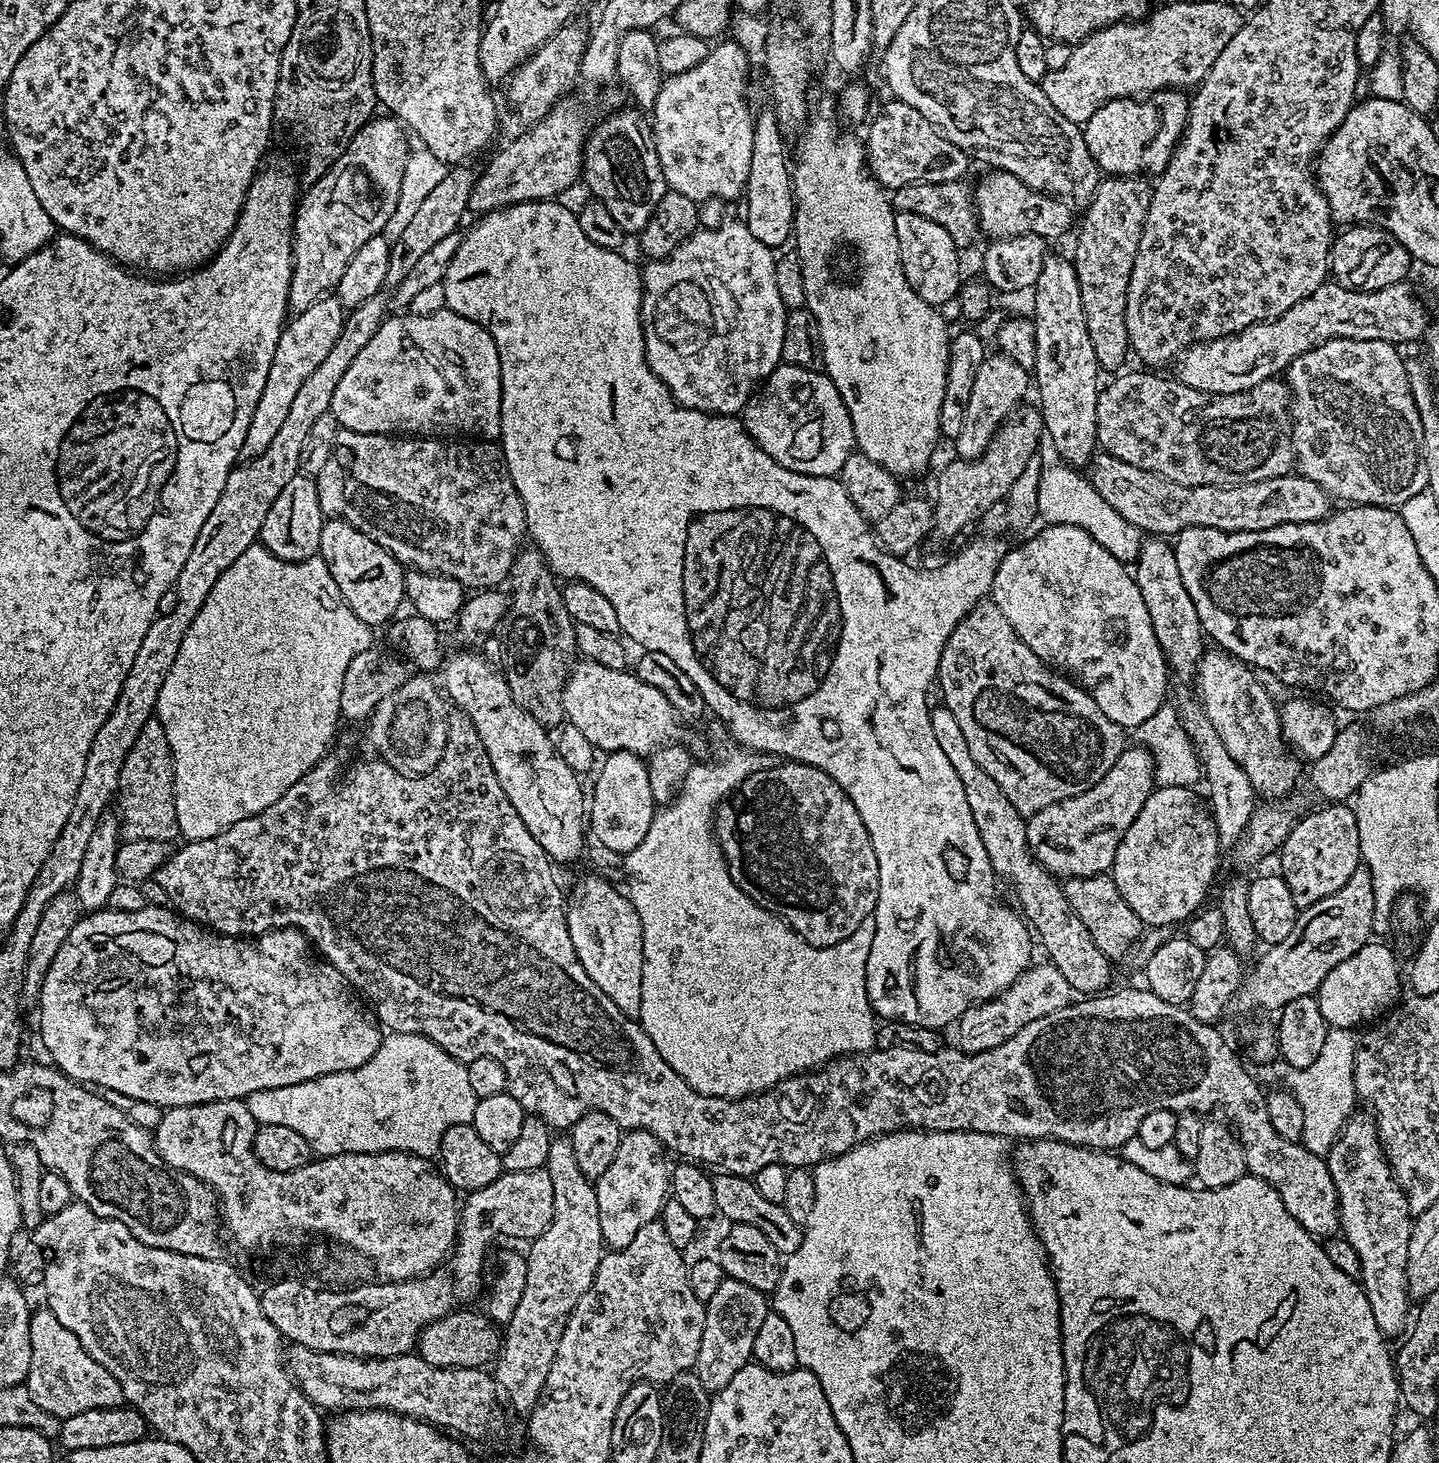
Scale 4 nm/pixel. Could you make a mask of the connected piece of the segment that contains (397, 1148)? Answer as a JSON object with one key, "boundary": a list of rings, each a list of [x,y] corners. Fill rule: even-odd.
{"boundary":[[[393,1032],[381,1039],[374,1058],[370,1062],[366,1062],[363,1068],[326,1074],[313,1080],[298,1082],[294,1086],[258,1090],[246,1097],[246,1103],[250,1114],[254,1114],[257,1125],[290,1126],[290,1130],[298,1130],[298,1134],[302,1134],[302,1138],[306,1138],[310,1142],[313,1153],[320,1158],[337,1156],[338,1154],[350,1154],[351,1152],[409,1152],[412,1156],[432,1158],[439,1153],[442,1134],[446,1134],[446,1130],[450,1130],[450,1126],[472,1123],[477,1099],[478,1097],[474,1094],[474,1089],[470,1086],[468,1069],[461,1061],[456,1060],[450,1054],[446,1054],[446,1050],[442,1050],[437,1044],[430,1042],[424,1036],[415,1036],[405,1032]]]}

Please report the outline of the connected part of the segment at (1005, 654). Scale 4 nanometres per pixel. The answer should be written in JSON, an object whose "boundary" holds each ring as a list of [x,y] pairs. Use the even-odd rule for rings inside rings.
{"boundary":[[[991,602],[974,605],[970,614],[966,614],[962,618],[962,622],[958,622],[958,626],[954,626],[954,630],[942,650],[938,688],[939,684],[940,692],[944,695],[943,707],[948,708],[950,714],[954,714],[958,727],[962,729],[962,735],[970,745],[970,754],[974,754],[974,762],[978,762],[978,766],[982,766],[982,770],[986,770],[986,774],[990,774],[990,778],[994,778],[994,782],[998,782],[998,786],[1002,786],[1002,794],[1006,794],[1006,798],[1010,798],[1010,802],[1014,802],[1014,810],[1018,810],[1025,818],[1038,814],[1038,810],[1046,810],[1046,806],[1054,806],[1054,802],[1074,798],[1078,794],[1090,790],[1098,782],[1102,782],[1106,770],[1110,770],[1110,766],[1114,766],[1114,762],[1118,762],[1118,758],[1125,750],[1125,729],[1110,722],[1110,718],[1106,718],[1106,714],[1102,714],[1102,710],[1098,710],[1098,702],[1094,702],[1094,698],[1087,688],[1081,688],[1075,679],[1053,670],[1040,660],[1038,654],[1034,654],[1034,650],[1030,650],[1030,646],[1026,646],[1026,642],[1022,642],[1022,638],[1018,638],[1014,626],[1010,626],[1010,622],[1006,622],[1006,614],[1002,614],[1002,610],[998,610],[998,606]]]}

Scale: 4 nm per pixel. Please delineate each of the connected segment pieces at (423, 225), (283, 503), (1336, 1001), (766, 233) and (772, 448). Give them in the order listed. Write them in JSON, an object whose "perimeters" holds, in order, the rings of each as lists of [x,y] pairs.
{"perimeters":[[[[472,166],[449,167],[446,178],[442,178],[442,182],[438,182],[438,186],[434,186],[434,191],[422,201],[422,206],[418,206],[406,230],[402,230],[402,234],[398,234],[398,238],[391,241],[390,266],[386,269],[385,289],[394,290],[398,287],[402,278],[406,278],[410,270],[414,270],[418,258],[423,258],[439,240],[446,238],[446,234],[454,234],[461,227],[459,224],[468,212],[470,194],[474,190],[474,182],[478,175],[477,169],[468,167]]],[[[297,474],[286,482],[282,494],[274,498],[274,506],[270,506],[270,514],[266,514],[266,522],[262,522],[259,543],[276,555],[279,560],[308,560],[317,555],[322,542],[322,526],[325,514],[318,502],[318,490],[315,479],[311,476]]],[[[1369,942],[1362,946],[1356,954],[1351,955],[1346,961],[1330,970],[1319,991],[1315,994],[1318,1006],[1322,1006],[1322,1018],[1326,1018],[1329,1026],[1353,1030],[1359,1029],[1359,1024],[1371,1025],[1373,1022],[1379,1021],[1385,1014],[1393,1011],[1401,999],[1399,996],[1400,964],[1396,961],[1395,954],[1386,945],[1376,944],[1376,942]]],[[[775,107],[759,109],[754,126],[754,158],[750,158],[750,178],[746,189],[748,217],[746,223],[750,234],[758,238],[767,248],[779,250],[794,236],[796,223],[796,198],[792,194],[790,156],[784,153],[785,133],[776,117]]],[[[782,362],[769,374],[767,380],[759,385],[758,391],[748,397],[748,405],[743,410],[742,419],[744,429],[748,431],[752,441],[766,454],[770,454],[774,462],[807,476],[835,477],[848,455],[856,448],[854,426],[842,402],[842,394],[838,394],[834,382],[823,371],[811,372]]]]}

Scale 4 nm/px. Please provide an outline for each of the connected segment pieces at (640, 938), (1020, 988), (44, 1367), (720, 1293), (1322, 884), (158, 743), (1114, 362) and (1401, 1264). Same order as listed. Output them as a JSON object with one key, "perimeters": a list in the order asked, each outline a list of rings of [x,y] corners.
{"perimeters":[[[[588,876],[576,884],[566,900],[568,929],[570,942],[574,942],[574,954],[578,954],[578,962],[582,962],[582,970],[590,974],[590,982],[622,1010],[622,1014],[636,1018],[642,1006],[642,966],[644,965],[644,931],[642,918],[638,918],[638,910],[634,910],[631,900],[623,891],[620,892],[608,880],[600,876]]],[[[1051,962],[1043,963],[1033,963],[1005,992],[998,993],[991,1000],[973,1004],[961,1014],[958,1021],[960,1051],[981,1052],[1002,1046],[1002,1042],[1006,1042],[1006,1038],[1014,1038],[1022,1026],[1030,1026],[1030,1022],[1035,1022],[1037,1018],[1046,1018],[1046,1014],[1054,1014],[1054,1010],[1062,1010],[1073,1003],[1074,993],[1070,982],[1062,978]]],[[[40,1306],[33,1311],[30,1318],[30,1370],[26,1385],[34,1402],[58,1417],[82,1414],[82,1410],[98,1410],[99,1408],[118,1408],[125,1403],[122,1386],[78,1342],[58,1318],[54,1318],[47,1306]]],[[[727,1278],[722,1286],[718,1286],[714,1298],[707,1300],[704,1309],[706,1326],[702,1330],[702,1346],[698,1350],[694,1374],[709,1394],[720,1392],[722,1386],[752,1360],[754,1338],[769,1310],[765,1293],[754,1290],[754,1286],[746,1286],[746,1282]]],[[[1325,803],[1322,807],[1324,808],[1310,813],[1309,816],[1301,815],[1278,851],[1279,875],[1284,877],[1286,886],[1290,886],[1290,895],[1294,897],[1296,907],[1300,910],[1314,906],[1328,895],[1342,890],[1354,874],[1354,870],[1362,864],[1358,842],[1358,818],[1355,811],[1347,803]]],[[[155,718],[148,720],[146,726],[142,726],[142,734],[138,734],[130,754],[126,754],[126,762],[120,771],[118,804],[119,800],[118,819],[124,840],[154,838],[172,842],[180,836],[172,751],[170,742],[166,742],[166,730]]],[[[1143,175],[1101,179],[1085,207],[1089,208],[1084,212],[1084,221],[1081,224],[1079,221],[1075,233],[1074,263],[1086,325],[1099,367],[1108,374],[1123,369],[1124,359],[1130,356],[1126,334],[1126,294],[1130,286],[1130,270],[1134,270],[1134,258],[1138,254],[1138,242],[1142,242],[1142,230],[1146,226],[1153,190],[1153,185],[1144,180],[1147,179]]],[[[1360,1110],[1349,1118],[1344,1124],[1344,1129],[1340,1132],[1340,1137],[1334,1142],[1334,1146],[1327,1154],[1328,1169],[1330,1170],[1330,1178],[1334,1178],[1334,1186],[1338,1190],[1338,1202],[1340,1203],[1340,1232],[1345,1240],[1350,1242],[1350,1246],[1354,1246],[1354,1250],[1358,1250],[1358,1258],[1362,1262],[1362,1274],[1360,1275],[1360,1283],[1363,1287],[1366,1298],[1370,1302],[1370,1310],[1374,1314],[1374,1322],[1378,1322],[1378,1330],[1385,1338],[1393,1338],[1400,1331],[1403,1333],[1410,1324],[1410,1312],[1408,1316],[1408,1304],[1410,1305],[1410,1297],[1408,1294],[1408,1283],[1406,1282],[1406,1254],[1410,1246],[1410,1234],[1412,1233],[1412,1225],[1414,1223],[1413,1213],[1408,1207],[1408,1200],[1404,1196],[1400,1183],[1396,1180],[1396,1175],[1392,1172],[1392,1167],[1388,1164],[1388,1159],[1384,1156],[1384,1146],[1380,1143],[1380,1135],[1376,1133],[1375,1119],[1367,1111]]]]}

